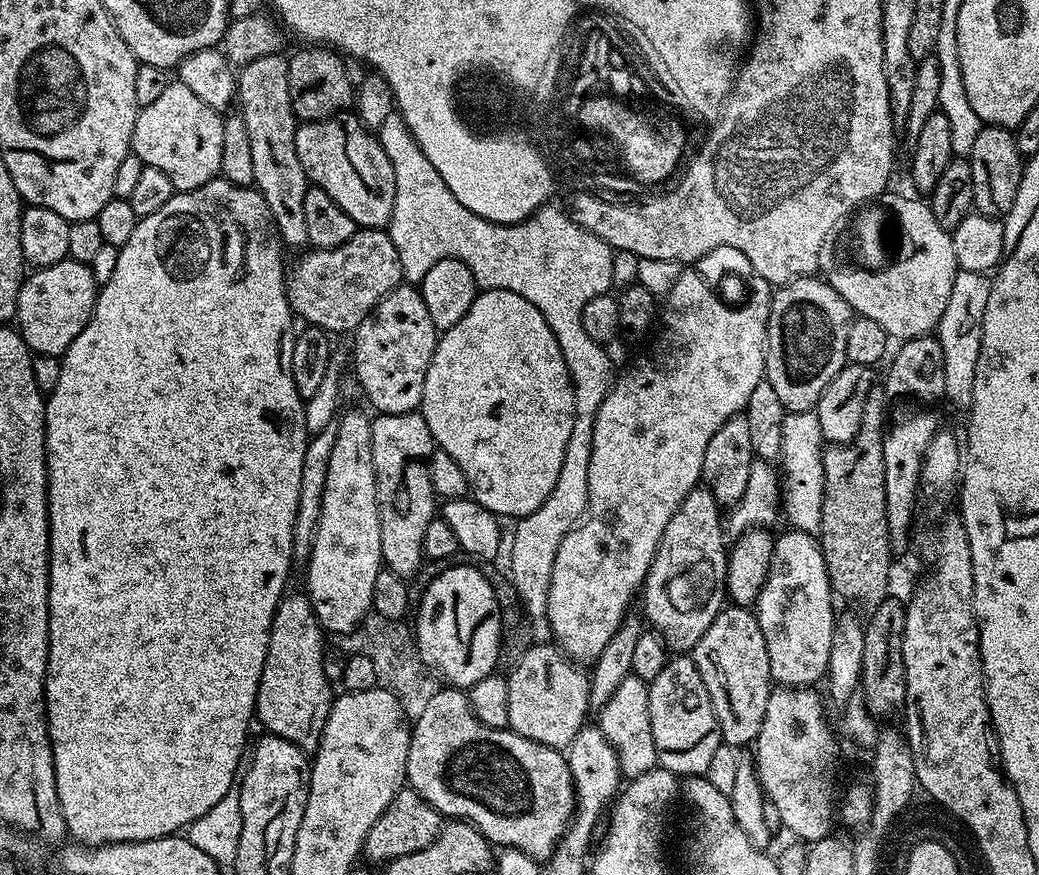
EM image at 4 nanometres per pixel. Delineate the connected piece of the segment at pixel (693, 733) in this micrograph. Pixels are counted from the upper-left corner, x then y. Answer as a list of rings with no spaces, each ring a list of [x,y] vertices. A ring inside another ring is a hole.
[[[691,655],[671,657],[659,671],[658,677],[649,681],[648,685],[650,728],[655,742],[660,742],[666,748],[686,748],[700,736],[717,729],[709,691]]]

